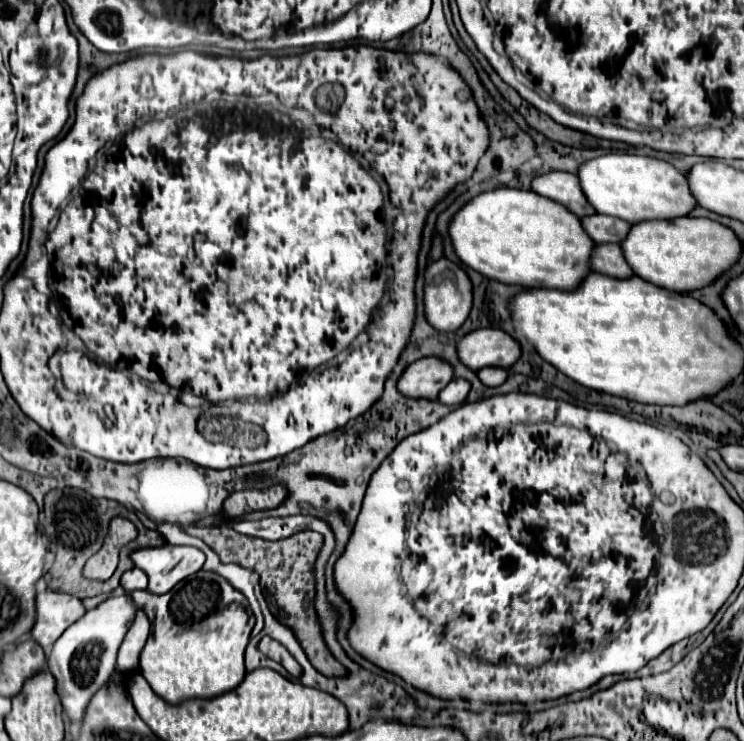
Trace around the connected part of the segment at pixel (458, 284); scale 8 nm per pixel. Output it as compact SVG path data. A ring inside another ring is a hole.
M440 259L436 263L432 263L426 269L426 293L424 293L424 309L426 309L426 319L438 329L438 331L456 331L462 327L462 323L468 319L470 309L472 309L472 281L468 277L468 273L448 261L448 259ZM444 269L452 271L452 277L448 277L448 273Z

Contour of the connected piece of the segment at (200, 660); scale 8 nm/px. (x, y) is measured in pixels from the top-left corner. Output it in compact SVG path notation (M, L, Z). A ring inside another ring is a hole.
M202 569L196 575L182 579L176 587L172 587L172 591L164 595L148 593L146 603L140 607L146 615L152 615L150 637L140 657L140 671L144 673L154 693L164 697L164 701L180 703L186 699L216 697L230 689L236 689L242 683L246 675L244 649L254 627L254 617L248 613L248 599L240 591L236 591L224 577Z

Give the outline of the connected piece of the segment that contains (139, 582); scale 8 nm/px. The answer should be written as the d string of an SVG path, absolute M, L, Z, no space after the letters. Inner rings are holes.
M130 569L130 571L126 571L124 575L122 575L122 579L120 579L120 587L126 591L126 593L132 593L132 591L136 591L136 589L146 589L146 585L148 585L148 577L144 575L144 571L140 571L140 569Z

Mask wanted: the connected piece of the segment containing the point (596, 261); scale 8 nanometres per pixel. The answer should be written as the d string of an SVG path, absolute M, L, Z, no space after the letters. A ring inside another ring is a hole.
M616 243L596 245L592 255L592 271L608 275L608 277L616 277L616 279L628 279L634 275L634 271L624 259L622 247Z

